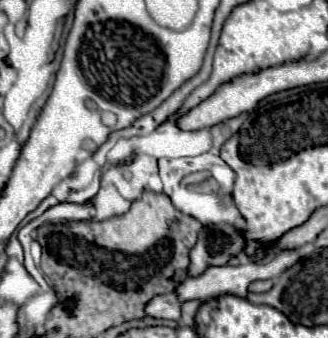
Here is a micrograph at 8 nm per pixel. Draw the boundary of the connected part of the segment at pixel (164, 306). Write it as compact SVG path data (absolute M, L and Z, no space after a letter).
M176 292L160 294L160 296L154 296L154 298L146 304L144 310L146 310L148 316L154 316L154 318L178 320L178 318L180 318L180 300L178 300Z

